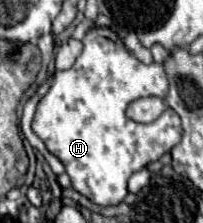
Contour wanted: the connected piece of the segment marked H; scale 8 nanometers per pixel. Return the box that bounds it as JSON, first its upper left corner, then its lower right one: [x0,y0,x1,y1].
[33,27,183,205]

